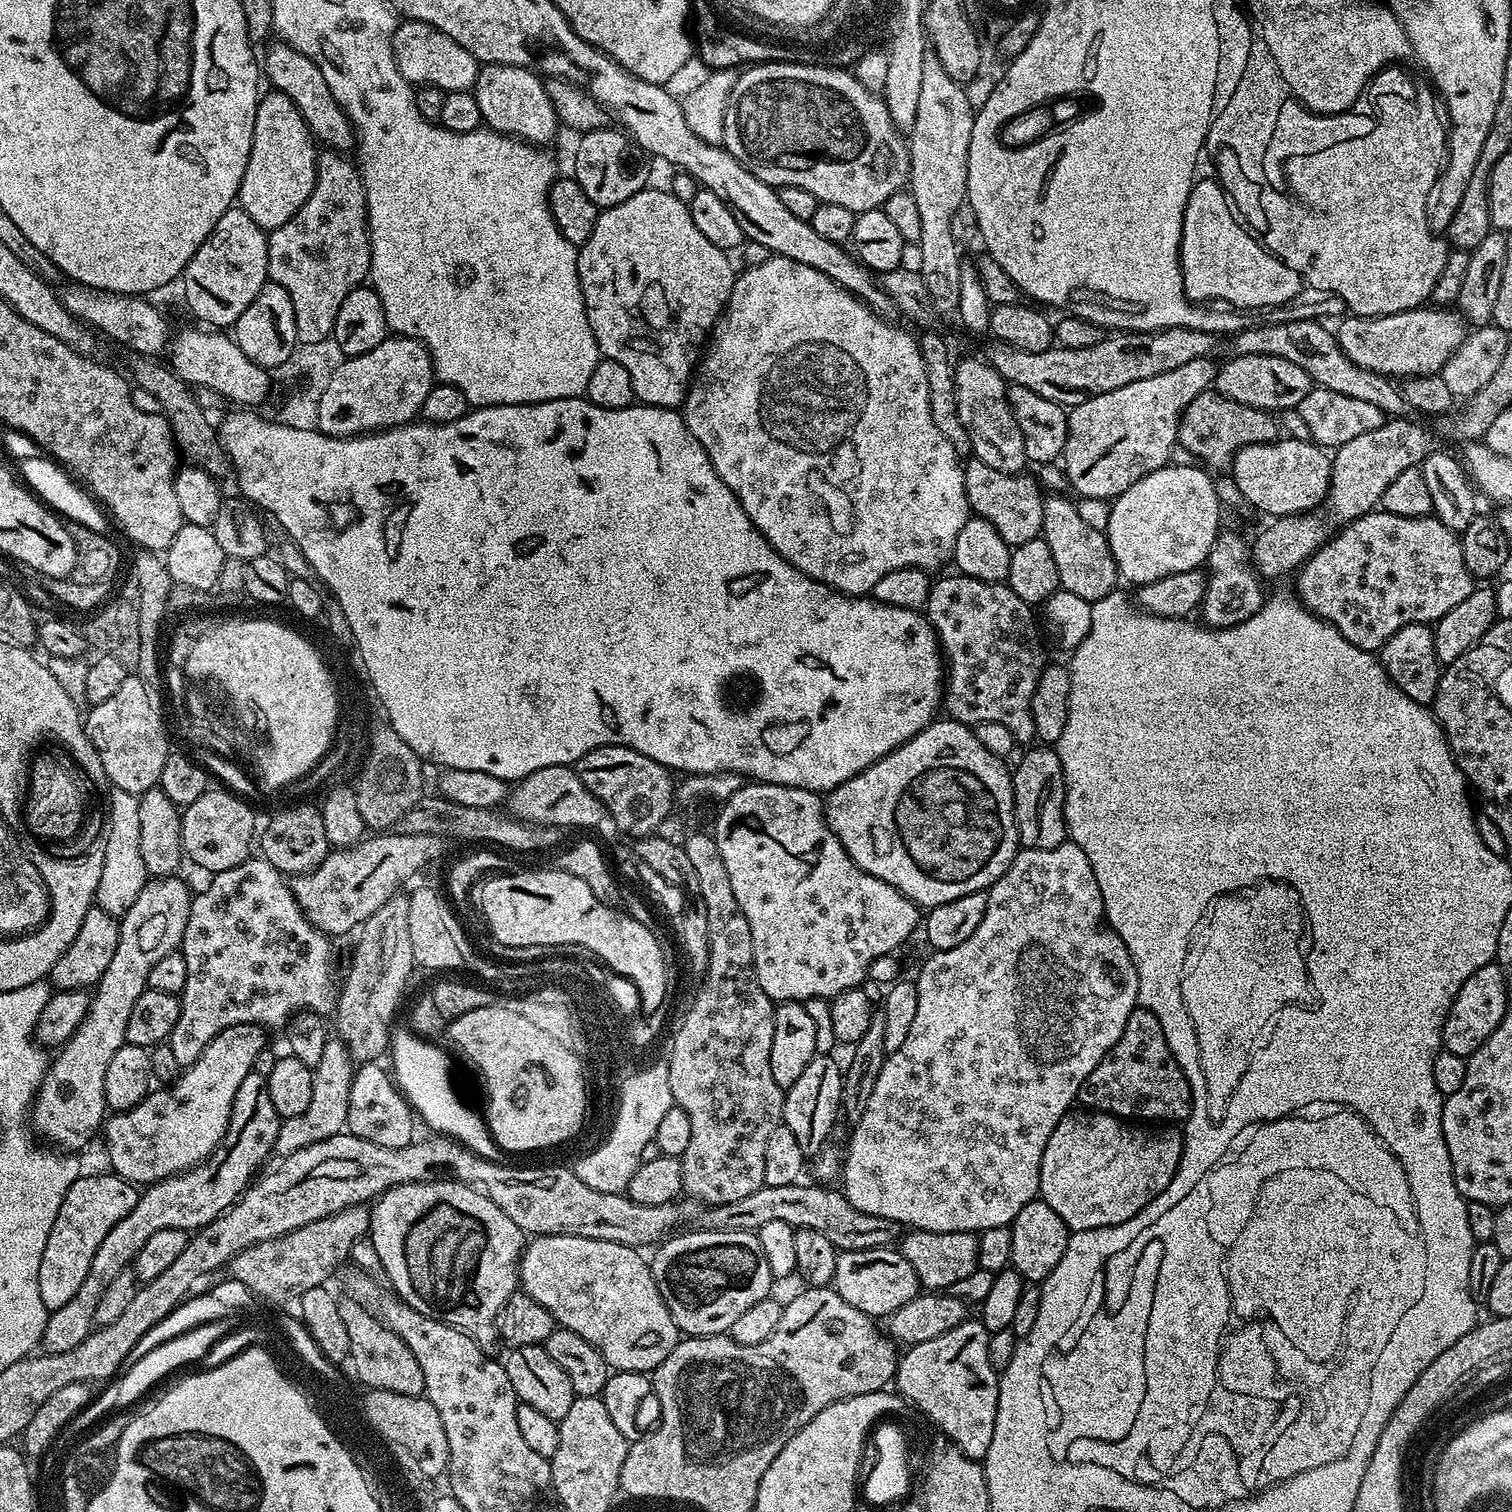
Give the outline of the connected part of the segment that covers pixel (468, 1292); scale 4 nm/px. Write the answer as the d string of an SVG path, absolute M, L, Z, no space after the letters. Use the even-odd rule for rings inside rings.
M455 1178L440 1179L419 1180L417 1184L399 1184L397 1188L389 1188L383 1196L379 1197L374 1204L376 1210L373 1209L370 1218L370 1242L377 1250L378 1258L381 1259L383 1273L392 1282L392 1284L390 1283L391 1289L401 1300L430 1318L440 1320L443 1324L450 1325L451 1328L458 1328L462 1332L471 1334L477 1341L483 1342L485 1345L497 1343L498 1328L496 1323L500 1312L506 1306L509 1298L518 1291L520 1258L524 1255L526 1234L518 1226L514 1226L514 1222L510 1222L506 1213L498 1210L498 1206L494 1206L494 1202L490 1202L490 1198L486 1198L486 1194L478 1194L478 1190L460 1183Z

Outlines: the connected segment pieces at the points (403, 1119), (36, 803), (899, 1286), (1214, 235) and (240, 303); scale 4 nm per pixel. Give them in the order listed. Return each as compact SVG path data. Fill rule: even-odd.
M364 1062L353 1071L348 1099L347 1131L366 1142L374 1142L374 1146L401 1148L413 1143L417 1135L415 1132L418 1120L412 1105L397 1088L393 1073L382 1065L380 1062Z
M39 753L31 761L29 767L29 779L24 799L24 823L26 822L33 837L37 839L43 835L68 835L68 832L72 832L72 828L76 828L76 824L80 821L80 812L83 811L83 779L86 774L67 753L57 753Z
M895 1247L871 1248L857 1252L840 1252L836 1257L836 1269L832 1284L836 1293L850 1306L862 1310L873 1318L887 1318L898 1306L906 1306L910 1298L921 1291L920 1279L914 1274L914 1266Z
M1197 179L1186 202L1182 238L1180 239L1180 269L1184 292L1194 296L1226 296L1238 304L1266 304L1285 300L1296 291L1296 276L1264 255L1260 248L1240 230L1225 208L1228 193L1215 179Z
M238 206L228 208L226 214L218 218L218 226L214 226L206 242L198 246L182 277L184 300L189 310L200 319L197 321L208 326L235 325L242 310L254 302L258 290L266 283L269 283L268 232Z

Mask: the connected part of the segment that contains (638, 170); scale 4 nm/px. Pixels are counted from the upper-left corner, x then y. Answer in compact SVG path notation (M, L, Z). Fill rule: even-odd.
M605 126L585 132L577 140L580 141L576 144L574 179L578 186L582 186L582 190L586 190L586 195L596 203L597 208L612 208L618 202L626 202L626 198L634 198L634 194L649 187L649 161L645 153L623 131Z

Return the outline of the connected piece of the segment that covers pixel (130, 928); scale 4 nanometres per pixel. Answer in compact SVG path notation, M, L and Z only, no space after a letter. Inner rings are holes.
M179 875L162 876L159 878L149 879L148 883L142 886L142 894L138 894L138 902L134 902L134 906L130 906L130 910L126 910L124 916L119 917L120 937L118 938L118 950L114 950L114 958L110 958L110 966L106 966L106 970L102 974L102 978L94 985L94 995L92 996L92 1005L88 1008L86 1018L82 1018L82 1026L78 1026L78 1030L70 1037L65 1044L55 1053L54 1059L48 1067L48 1073L44 1076L44 1081L40 1084L40 1091L36 1093L35 1100L32 1101L30 1109L30 1120L34 1125L37 1133L45 1132L48 1135L47 1143L55 1146L60 1150L76 1150L72 1148L80 1148L92 1135L101 1131L102 1125L106 1119L106 1105L104 1103L104 1087L106 1086L106 1069L110 1066L110 1058L114 1058L115 1052L126 1043L126 1024L130 1022L130 1013L134 1011L134 1002L138 1002L138 998L148 988L148 979L150 978L151 968L159 962L161 958L166 958L166 954L177 951L184 943L184 935L186 934L186 918L190 918L190 906L192 905L193 889L188 889L188 884L184 880L179 880Z

